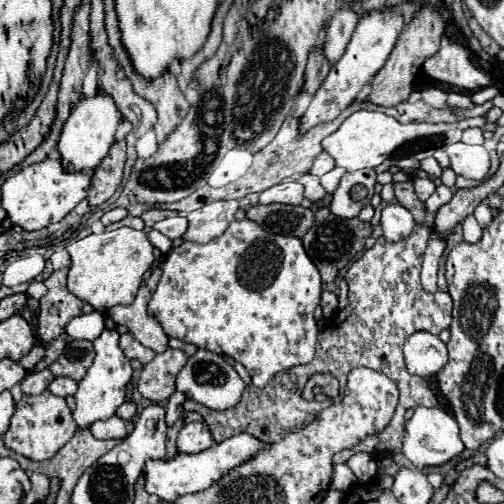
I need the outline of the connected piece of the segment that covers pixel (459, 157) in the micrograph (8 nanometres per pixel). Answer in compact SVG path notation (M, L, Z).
M452 143L444 147L450 165L456 171L456 175L462 175L466 179L476 179L482 181L488 175L490 169L490 159L488 151L482 145L466 145L466 143Z

